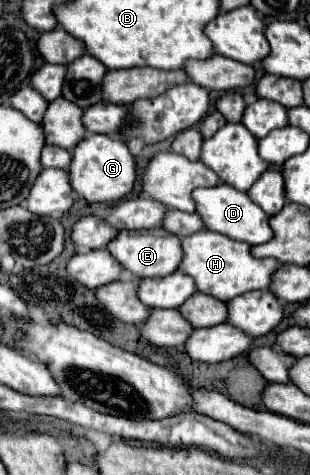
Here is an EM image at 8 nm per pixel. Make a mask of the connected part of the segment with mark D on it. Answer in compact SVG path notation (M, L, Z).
M219 184L213 188L197 188L193 192L193 198L197 202L197 214L203 218L205 226L213 232L225 234L233 240L243 240L249 242L251 246L257 244L265 244L273 238L273 230L269 226L269 214L261 210L261 206L257 206L247 192L241 192L229 184Z

